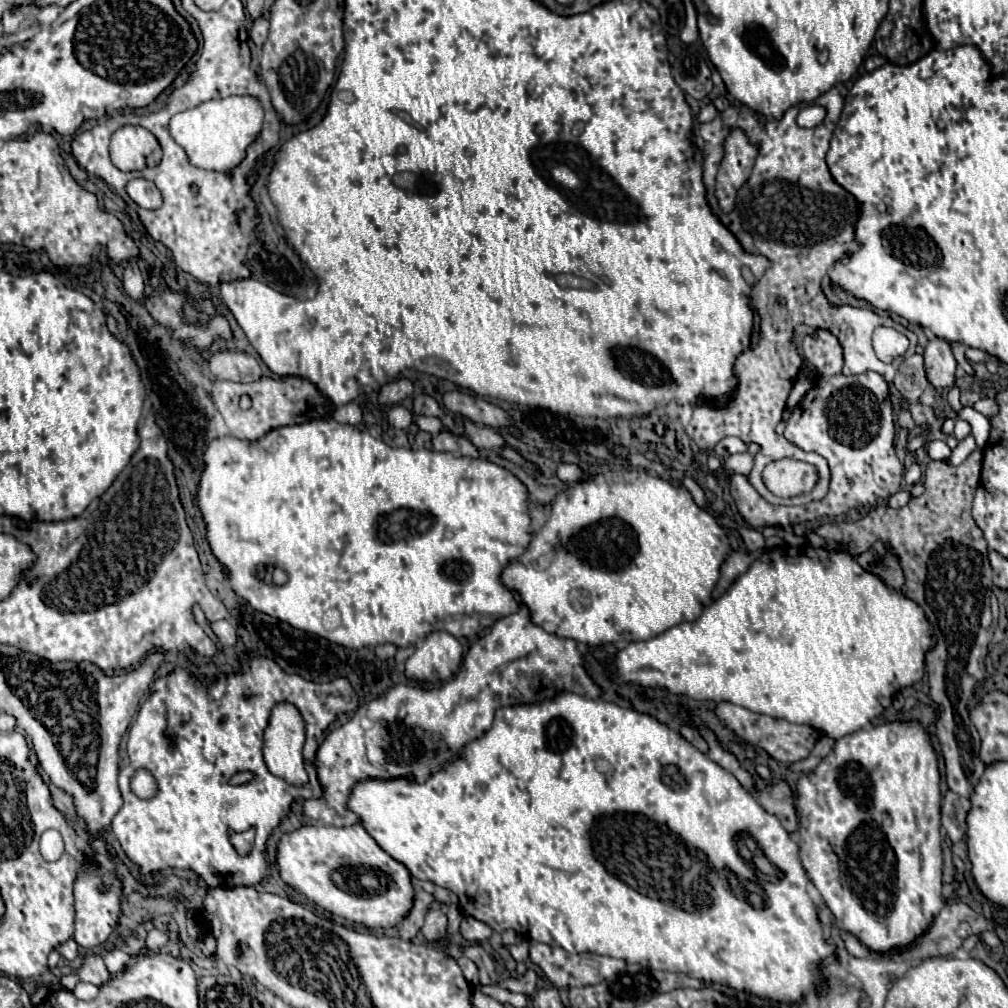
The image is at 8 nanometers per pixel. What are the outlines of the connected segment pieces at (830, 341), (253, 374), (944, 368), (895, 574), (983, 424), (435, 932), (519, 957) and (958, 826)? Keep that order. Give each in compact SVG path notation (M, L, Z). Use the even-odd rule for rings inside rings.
M817 329L803 339L803 365L789 393L787 409L793 409L813 387L817 377L837 375L843 369L843 349L830 331Z
M237 351L213 353L209 359L209 371L215 379L235 381L235 383L253 383L263 377L263 371L255 357Z
M939 337L929 339L925 345L925 371L935 389L949 389L955 385L955 355L951 351L951 343Z
M875 541L865 553L857 555L855 561L869 573L877 575L889 589L903 593L905 587L905 575L899 563L899 557L891 551L889 543Z
M965 405L965 407L955 415L955 419L963 419L963 421L967 421L967 423L971 425L971 433L973 433L973 437L975 437L975 443L977 443L979 449L983 449L983 447L985 447L985 441L989 439L989 429L991 429L989 419L987 419L985 415L981 415L981 413L977 413L977 411L975 411L973 407L969 407L969 405Z
M429 909L425 915L425 923L421 927L421 933L427 941L439 941L445 935L447 929L447 917L441 909Z
M523 941L517 945L507 946L510 954L517 962L527 961L529 958L529 944Z
M947 791L941 803L941 823L943 829L947 831L951 841L961 841L965 839L965 831L967 831L967 813L971 811L971 801L967 797L955 795L953 791Z

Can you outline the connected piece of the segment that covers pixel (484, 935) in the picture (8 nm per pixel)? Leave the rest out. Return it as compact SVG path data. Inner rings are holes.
M463 917L461 921L461 935L465 941L469 943L481 943L481 941L487 941L491 937L491 927L477 921L475 917Z

